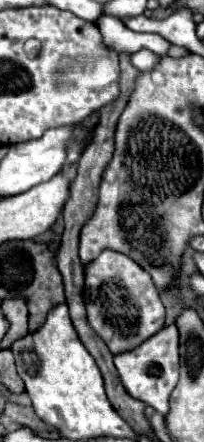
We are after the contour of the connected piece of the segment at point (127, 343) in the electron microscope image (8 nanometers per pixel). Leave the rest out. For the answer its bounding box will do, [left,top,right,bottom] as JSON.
[84,251,164,355]

